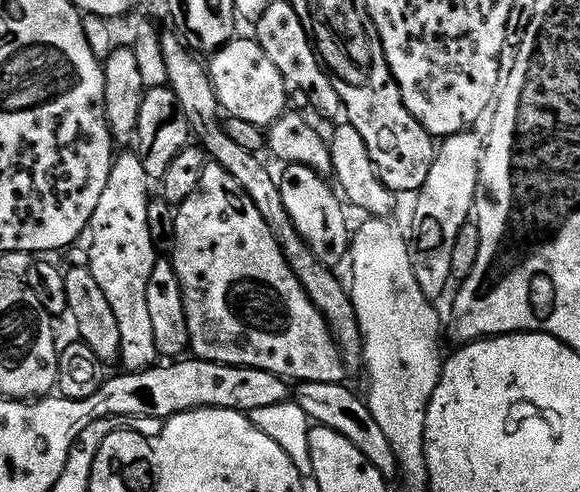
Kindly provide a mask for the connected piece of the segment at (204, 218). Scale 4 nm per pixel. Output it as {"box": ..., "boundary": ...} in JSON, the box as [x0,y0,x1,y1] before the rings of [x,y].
{"box":[171,163,345,384],"boundary":[[[208,163],[203,170],[202,180],[197,190],[193,192],[183,202],[178,205],[174,213],[174,240],[171,251],[171,261],[175,267],[175,273],[179,279],[179,285],[183,291],[183,309],[187,319],[187,329],[191,339],[189,348],[200,360],[212,360],[218,364],[231,364],[234,368],[255,367],[257,370],[272,372],[277,376],[286,378],[291,382],[308,382],[311,384],[337,384],[344,379],[345,365],[343,357],[339,354],[339,348],[335,345],[335,339],[331,337],[331,332],[327,328],[325,318],[320,314],[310,298],[305,294],[301,282],[293,274],[293,270],[287,264],[287,259],[276,239],[273,238],[272,231],[264,225],[263,219],[251,199],[247,195],[237,190],[237,185],[231,177],[223,171],[219,164]]]}

